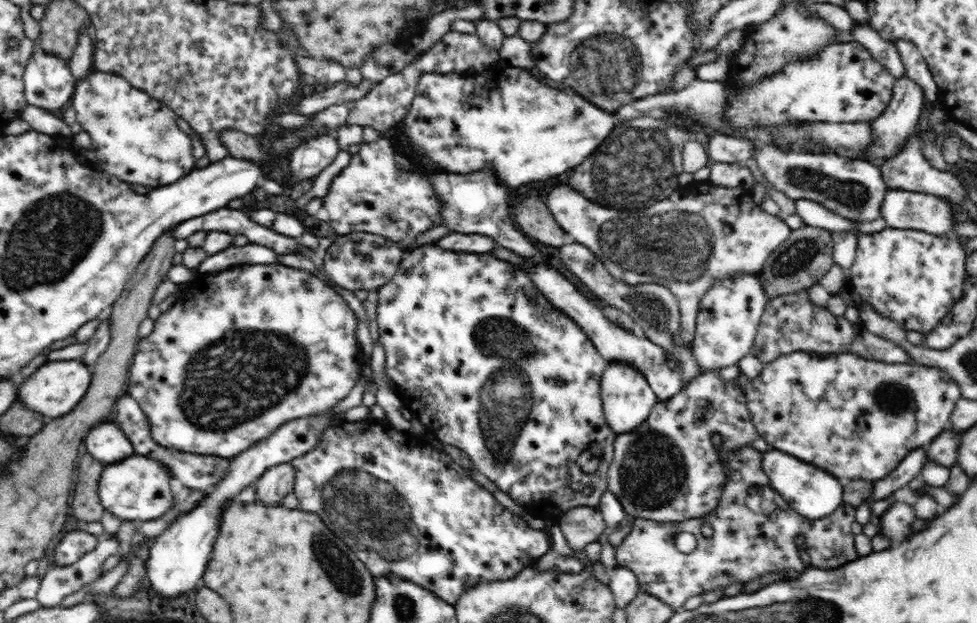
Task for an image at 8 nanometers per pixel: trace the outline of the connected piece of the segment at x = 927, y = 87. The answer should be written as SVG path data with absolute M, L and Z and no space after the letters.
M894 40L898 48L902 63L904 63L905 74L908 75L924 93L924 100L934 102L936 100L937 86L932 78L932 73L926 64L922 53L918 51L915 44L906 40Z

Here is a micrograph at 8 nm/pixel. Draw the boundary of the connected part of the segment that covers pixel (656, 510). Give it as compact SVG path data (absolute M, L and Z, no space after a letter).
M704 370L676 396L657 400L644 424L614 438L614 460L608 466L607 490L616 495L626 514L636 519L674 523L700 518L718 506L723 493L726 466L719 459L720 448L734 451L743 446L750 447L758 435L751 421L744 390L736 382L722 379L718 371Z

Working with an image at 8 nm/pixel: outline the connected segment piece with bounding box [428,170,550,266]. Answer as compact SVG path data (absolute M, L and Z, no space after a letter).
M481 170L468 174L440 172L429 174L428 179L442 201L440 224L447 226L452 232L490 237L498 246L511 250L526 261L550 266L550 260L532 245L531 239L512 220L508 206L510 200L516 197L492 171Z

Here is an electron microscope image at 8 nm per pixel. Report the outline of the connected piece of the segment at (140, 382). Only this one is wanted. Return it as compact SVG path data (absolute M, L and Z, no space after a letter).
M245 264L241 267L226 268L214 273L200 273L196 270L193 280L183 284L181 295L173 304L172 309L162 313L155 321L152 332L138 342L136 354L129 366L128 392L144 411L150 426L150 435L156 443L166 448L194 454L210 454L221 459L231 459L240 454L248 446L266 439L279 426L288 421L303 419L325 413L345 399L358 383L364 359L356 339L357 318L347 306L340 293L334 291L321 278L299 270L278 264Z

